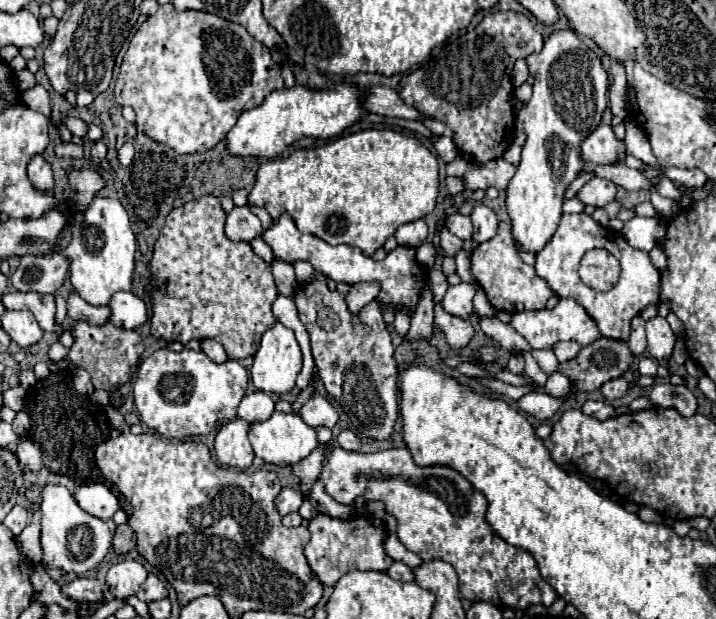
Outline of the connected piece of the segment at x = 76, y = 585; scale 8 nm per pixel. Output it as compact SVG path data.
M78 577L72 583L62 585L62 591L76 601L88 601L88 603L100 603L104 597L102 583L98 579L88 577Z

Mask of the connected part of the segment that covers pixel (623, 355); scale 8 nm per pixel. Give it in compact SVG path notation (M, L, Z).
M600 337L592 345L586 345L572 361L560 363L560 373L574 379L578 391L594 391L606 381L626 375L632 361L634 355L624 341Z

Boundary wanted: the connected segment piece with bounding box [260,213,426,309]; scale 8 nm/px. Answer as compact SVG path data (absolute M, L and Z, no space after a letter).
M282 213L274 221L274 225L270 225L260 237L272 247L274 257L278 257L278 259L282 259L286 263L294 263L298 259L310 261L316 271L324 273L326 277L330 277L336 283L344 281L344 283L354 285L354 283L360 283L360 281L378 281L380 283L378 301L382 303L382 307L392 303L396 307L408 305L408 307L414 309L418 299L420 299L420 289L422 289L422 283L424 283L426 269L422 269L416 263L414 249L410 249L410 247L398 245L382 261L374 261L372 257L362 255L362 251L352 247L352 245L330 245L330 243L322 241L320 237L316 237L312 233L302 233L288 213Z

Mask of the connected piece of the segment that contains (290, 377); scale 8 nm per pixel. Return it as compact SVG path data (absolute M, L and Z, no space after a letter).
M276 323L270 327L270 331L264 333L264 337L260 341L260 347L254 355L254 365L250 369L250 379L252 379L254 387L264 391L264 393L284 395L294 387L300 367L302 367L302 353L300 353L300 347L296 343L294 331Z

